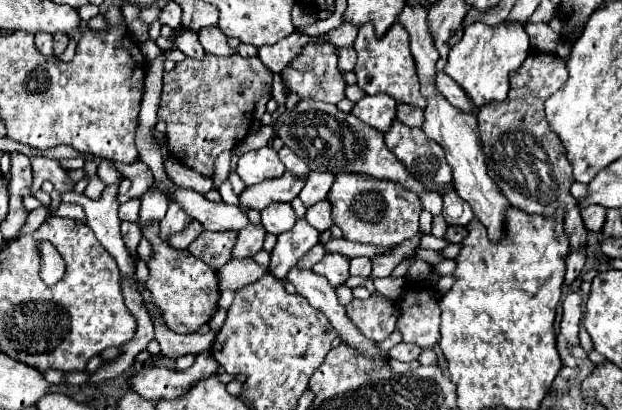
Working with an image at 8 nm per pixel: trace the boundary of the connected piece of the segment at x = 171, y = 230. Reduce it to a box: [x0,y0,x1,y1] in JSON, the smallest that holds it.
[158,199,192,243]

